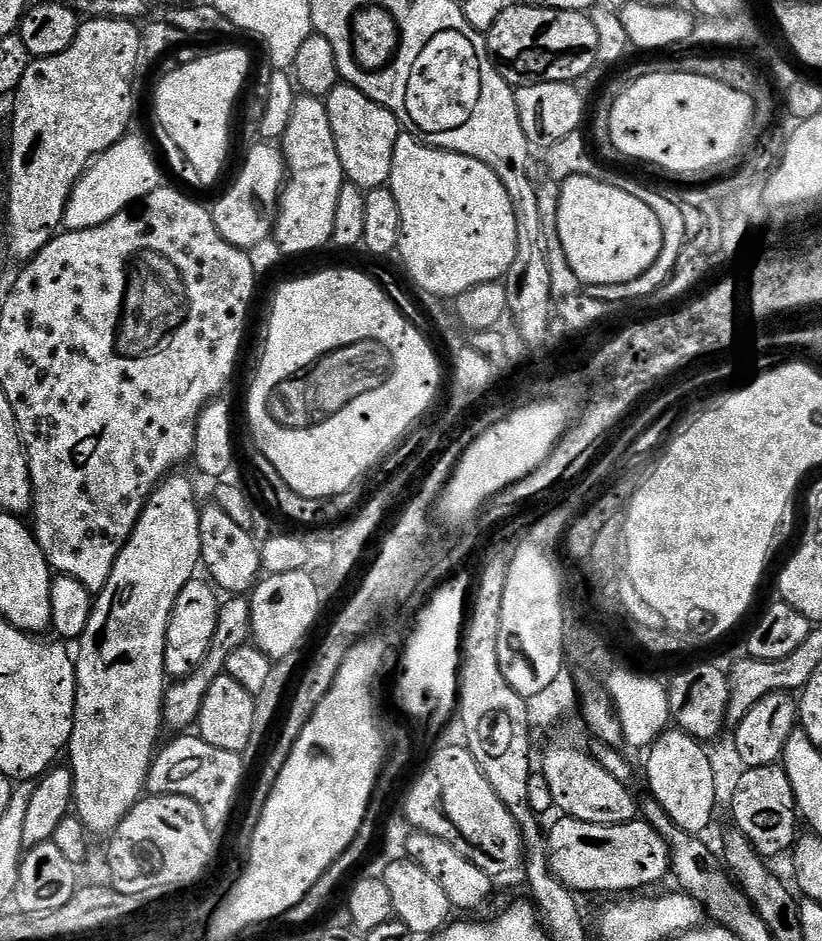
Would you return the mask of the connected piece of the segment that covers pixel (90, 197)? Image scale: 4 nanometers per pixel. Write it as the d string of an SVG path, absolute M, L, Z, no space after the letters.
M135 134L126 135L117 144L110 146L110 150L96 157L85 170L84 177L76 183L66 206L63 227L69 232L77 232L102 226L102 222L114 218L114 214L128 211L143 196L161 187L161 184L160 168L147 142Z

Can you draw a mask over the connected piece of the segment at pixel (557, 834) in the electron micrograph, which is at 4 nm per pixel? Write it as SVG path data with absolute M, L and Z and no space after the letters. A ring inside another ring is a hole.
M560 818L560 821L552 829L550 827L547 829L546 835L548 837L548 861L552 867L552 873L577 894L583 894L583 892L620 892L616 894L632 894L637 890L649 889L646 887L650 884L658 883L664 875L667 877L672 867L672 858L668 850L668 843L648 823L640 818L631 820L629 824L591 824L590 822L582 822L581 820L573 820L571 818Z

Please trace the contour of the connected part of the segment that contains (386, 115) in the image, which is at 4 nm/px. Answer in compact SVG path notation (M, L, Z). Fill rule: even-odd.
M343 82L337 84L336 89L327 96L326 103L330 114L330 130L334 130L334 146L338 146L338 158L342 162L342 170L347 183L357 184L365 190L385 187L394 162L394 146L402 131L396 115L386 106L366 98L362 90Z

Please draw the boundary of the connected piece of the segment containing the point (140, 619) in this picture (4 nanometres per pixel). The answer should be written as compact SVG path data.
M169 475L160 481L160 485L152 491L152 496L144 504L144 512L138 518L136 529L132 531L132 537L126 542L126 546L120 552L119 558L114 562L114 570L106 582L106 586L95 597L90 622L86 630L80 635L78 647L75 649L74 659L76 662L76 720L72 723L72 736L68 740L66 756L72 759L70 769L75 784L74 812L79 816L81 824L93 837L104 836L116 831L116 827L126 818L126 814L135 806L137 800L145 795L148 782L148 771L152 768L153 759L158 751L160 740L160 728L165 727L164 722L164 693L166 691L166 673L164 670L164 651L168 641L168 623L174 610L174 602L178 602L178 594L182 594L182 586L190 582L197 575L196 567L201 567L200 551L202 550L202 538L200 537L200 510L201 505L196 504L196 492L192 484L184 476Z

